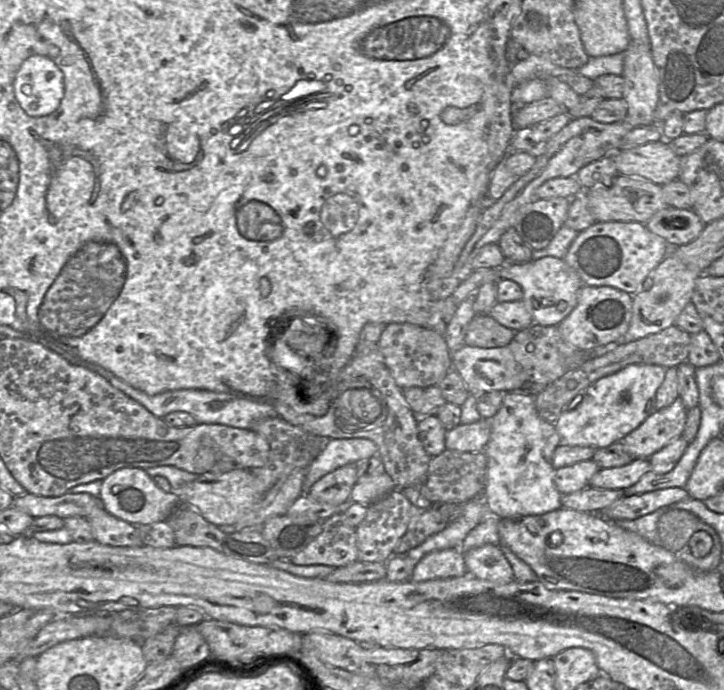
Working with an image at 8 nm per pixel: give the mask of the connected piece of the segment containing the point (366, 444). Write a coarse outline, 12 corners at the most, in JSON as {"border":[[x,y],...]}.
{"border":[[367,438],[330,439],[307,467],[304,493],[339,467],[377,455]]}

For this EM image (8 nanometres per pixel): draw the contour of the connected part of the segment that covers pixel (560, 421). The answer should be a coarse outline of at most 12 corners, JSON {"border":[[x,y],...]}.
{"border":[[632,364],[575,396],[561,444],[606,448],[655,412],[666,369]]}

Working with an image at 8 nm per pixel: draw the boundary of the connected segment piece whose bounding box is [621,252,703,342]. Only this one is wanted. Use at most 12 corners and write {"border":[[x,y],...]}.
{"border":[[669,252],[652,286],[632,296],[621,342],[675,325],[691,302],[695,280]]}

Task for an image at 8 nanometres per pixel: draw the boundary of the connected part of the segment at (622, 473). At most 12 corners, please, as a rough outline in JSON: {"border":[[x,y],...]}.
{"border":[[647,459],[600,469],[588,486],[625,490],[651,469]]}

